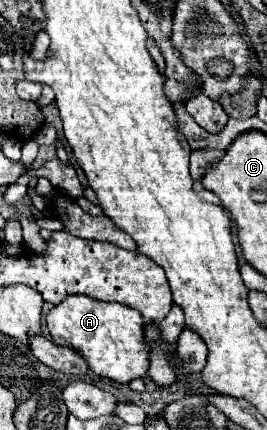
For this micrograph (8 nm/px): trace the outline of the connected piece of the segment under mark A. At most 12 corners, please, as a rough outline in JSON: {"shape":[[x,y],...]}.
{"shape":[[71,294],[45,320],[53,342],[119,384],[147,374],[135,308]]}

